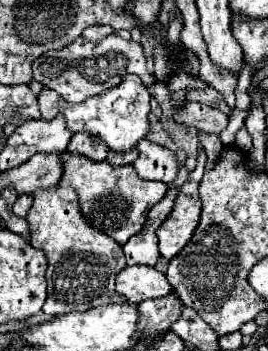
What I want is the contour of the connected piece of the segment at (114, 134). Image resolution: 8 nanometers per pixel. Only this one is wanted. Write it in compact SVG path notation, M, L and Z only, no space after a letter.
M127 75L127 79L119 83L119 87L113 87L111 91L89 97L83 103L65 103L65 99L59 97L55 91L43 89L39 95L39 109L43 119L53 119L57 113L65 113L67 127L73 133L79 133L79 131L91 133L93 137L103 139L109 145L109 149L115 149L115 151L133 149L135 143L139 143L139 139L143 139L151 131L149 91L141 79L135 79L135 75Z

